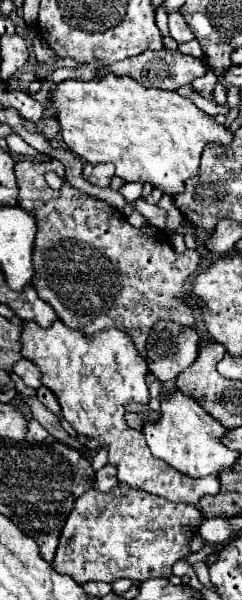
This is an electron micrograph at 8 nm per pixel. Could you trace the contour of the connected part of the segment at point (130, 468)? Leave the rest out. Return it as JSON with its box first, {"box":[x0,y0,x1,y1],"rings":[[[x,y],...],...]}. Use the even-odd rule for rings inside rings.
{"box":[22,321,220,505],"rings":[[[26,321],[22,329],[22,355],[40,369],[42,385],[56,395],[62,417],[74,431],[86,439],[96,439],[100,449],[108,451],[108,463],[116,465],[118,481],[168,501],[190,505],[196,505],[204,495],[216,495],[220,491],[218,477],[190,479],[164,461],[158,461],[150,453],[144,433],[126,425],[126,403],[148,403],[150,395],[146,387],[148,365],[124,331],[106,329],[92,337],[84,337],[62,321],[56,321],[50,329]]]}

